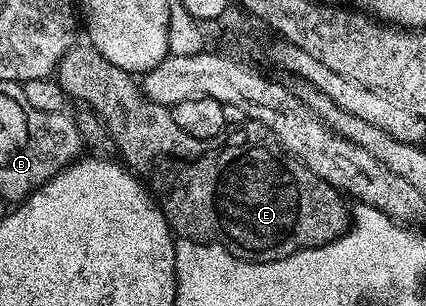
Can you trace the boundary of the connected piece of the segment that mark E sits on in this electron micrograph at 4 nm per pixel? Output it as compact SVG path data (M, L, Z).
M75 43L68 54L64 54L56 69L56 79L71 101L79 100L92 111L98 112L94 114L104 125L104 132L106 128L107 134L118 147L117 155L131 169L142 168L141 175L149 191L166 215L171 229L179 237L219 244L236 258L263 264L305 248L326 244L346 231L348 208L346 212L343 195L331 184L312 174L308 166L304 166L285 150L273 152L262 144L234 144L222 152L223 141L217 139L205 145L206 152L190 160L192 141L188 134L184 134L184 130L180 130L180 126L176 126L170 117L170 108L143 96L139 85L135 81L133 84L130 81L133 79L124 70L120 70L120 66L112 66L112 62L108 62L108 58L104 58L89 43Z

